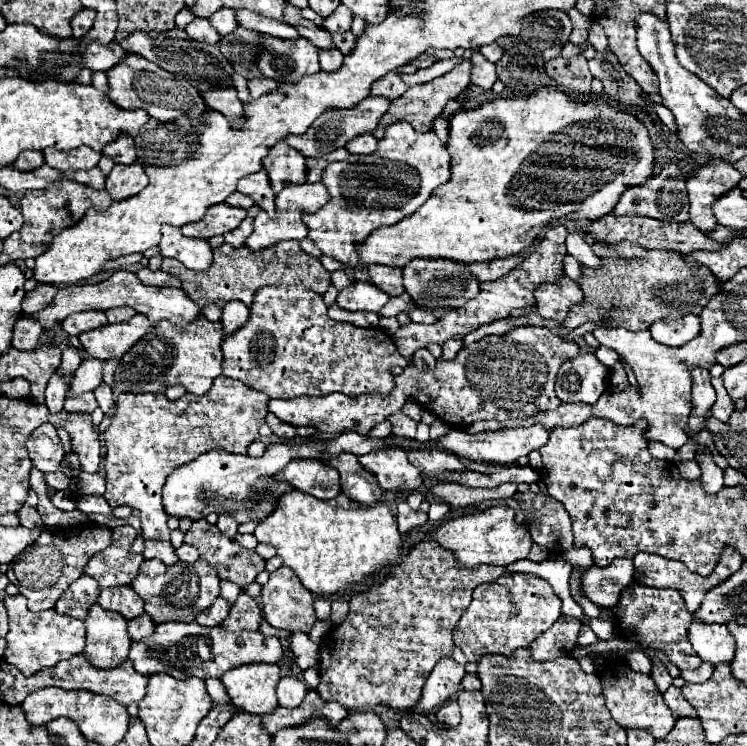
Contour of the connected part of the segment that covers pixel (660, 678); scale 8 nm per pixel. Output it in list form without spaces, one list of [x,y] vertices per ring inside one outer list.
[[[652,660],[652,672],[650,672],[650,676],[654,678],[654,682],[656,682],[656,688],[660,690],[660,692],[666,692],[670,686],[672,686],[672,676],[668,674],[668,670],[666,670],[666,666],[662,664],[662,662],[658,662],[658,660]]]

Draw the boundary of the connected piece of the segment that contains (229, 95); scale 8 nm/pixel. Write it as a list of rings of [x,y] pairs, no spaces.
[[[222,88],[222,90],[212,90],[202,94],[204,102],[208,104],[208,108],[224,114],[234,126],[244,126],[244,106],[238,100],[238,94],[234,88]]]

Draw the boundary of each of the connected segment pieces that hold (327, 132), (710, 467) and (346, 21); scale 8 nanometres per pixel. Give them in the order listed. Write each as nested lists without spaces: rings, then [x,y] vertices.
[[[366,98],[364,102],[360,102],[360,106],[354,106],[352,110],[326,110],[324,114],[320,114],[320,118],[316,118],[316,122],[312,122],[312,126],[308,128],[308,132],[300,134],[300,136],[294,136],[294,134],[288,134],[286,144],[296,148],[302,156],[306,158],[312,158],[316,156],[316,152],[332,152],[336,148],[342,148],[346,142],[350,142],[354,136],[358,134],[364,134],[364,132],[374,132],[376,126],[378,126],[378,120],[380,116],[388,110],[388,100],[386,98]]]
[[[690,438],[696,446],[696,462],[700,464],[700,470],[702,470],[702,476],[700,476],[700,482],[702,482],[702,488],[708,492],[708,494],[718,494],[724,486],[724,470],[714,462],[714,456],[710,452],[710,448],[706,444],[700,444],[696,438]]]
[[[338,6],[328,18],[324,18],[324,28],[332,34],[344,34],[350,30],[350,22],[352,22],[352,12],[346,6]]]

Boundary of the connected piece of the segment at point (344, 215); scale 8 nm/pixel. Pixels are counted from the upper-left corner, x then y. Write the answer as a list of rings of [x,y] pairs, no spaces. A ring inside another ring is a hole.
[[[406,122],[388,124],[384,138],[378,140],[378,150],[368,154],[364,162],[330,162],[322,174],[330,200],[314,214],[304,214],[308,238],[322,250],[322,254],[344,264],[358,266],[354,246],[362,242],[372,230],[396,224],[414,214],[432,194],[434,188],[450,178],[450,154],[440,138],[430,132],[416,132]]]

